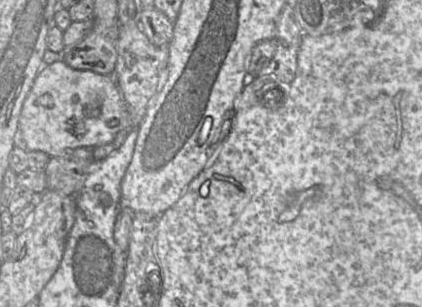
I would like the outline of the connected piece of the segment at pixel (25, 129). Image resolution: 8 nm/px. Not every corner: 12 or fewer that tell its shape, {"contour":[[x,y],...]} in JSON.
{"contour":[[44,64],[16,145],[57,157],[129,123],[113,75]]}

